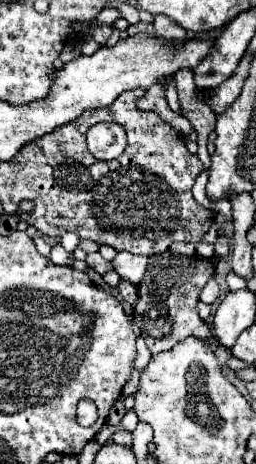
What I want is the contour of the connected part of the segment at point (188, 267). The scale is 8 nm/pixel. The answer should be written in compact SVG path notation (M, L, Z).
M159 253L149 257L147 271L137 285L137 303L133 307L133 321L139 335L153 355L169 351L175 343L187 337L207 339L211 335L209 327L199 319L197 299L203 283L215 277L215 263L203 257L185 257L179 253Z

